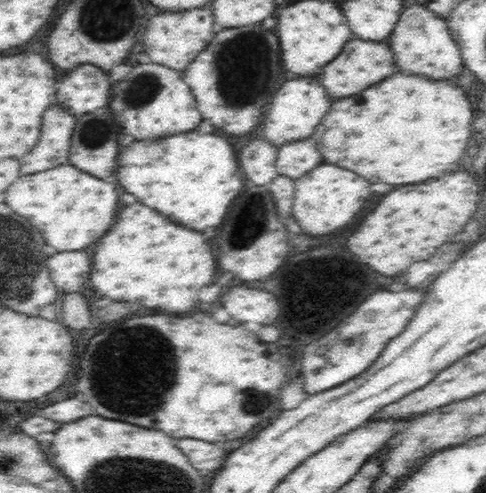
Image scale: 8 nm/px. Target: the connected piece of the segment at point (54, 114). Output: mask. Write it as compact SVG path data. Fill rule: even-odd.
M51 106L45 112L41 138L37 146L25 158L21 158L21 172L35 174L65 164L69 160L69 144L73 128L75 128L75 116L61 110L59 106Z

